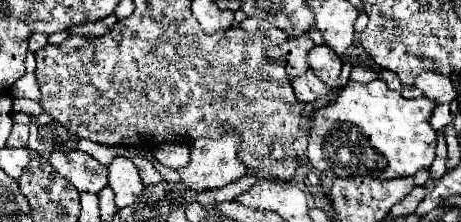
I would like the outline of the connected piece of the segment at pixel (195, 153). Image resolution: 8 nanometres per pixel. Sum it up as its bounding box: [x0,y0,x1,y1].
[153,130,246,190]

